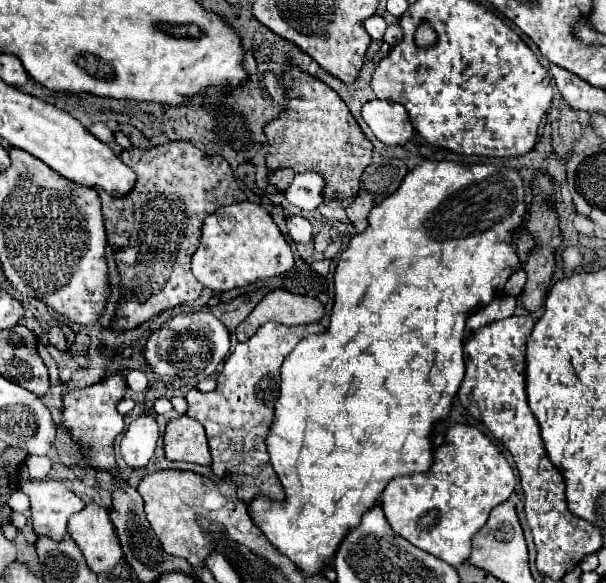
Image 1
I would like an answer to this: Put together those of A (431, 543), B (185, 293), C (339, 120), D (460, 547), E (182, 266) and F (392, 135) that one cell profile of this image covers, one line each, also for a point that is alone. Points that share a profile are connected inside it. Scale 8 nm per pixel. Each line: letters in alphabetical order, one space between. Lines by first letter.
A D
B E
C
F

